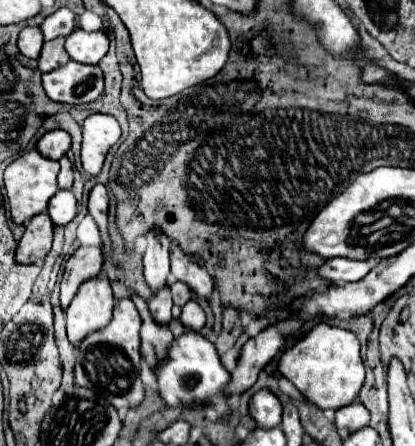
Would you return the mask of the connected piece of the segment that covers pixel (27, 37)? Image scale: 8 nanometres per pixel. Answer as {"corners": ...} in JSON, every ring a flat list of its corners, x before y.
{"corners":[[24,28,18,36,18,48,26,58,38,58,42,52,42,32,40,28]]}

